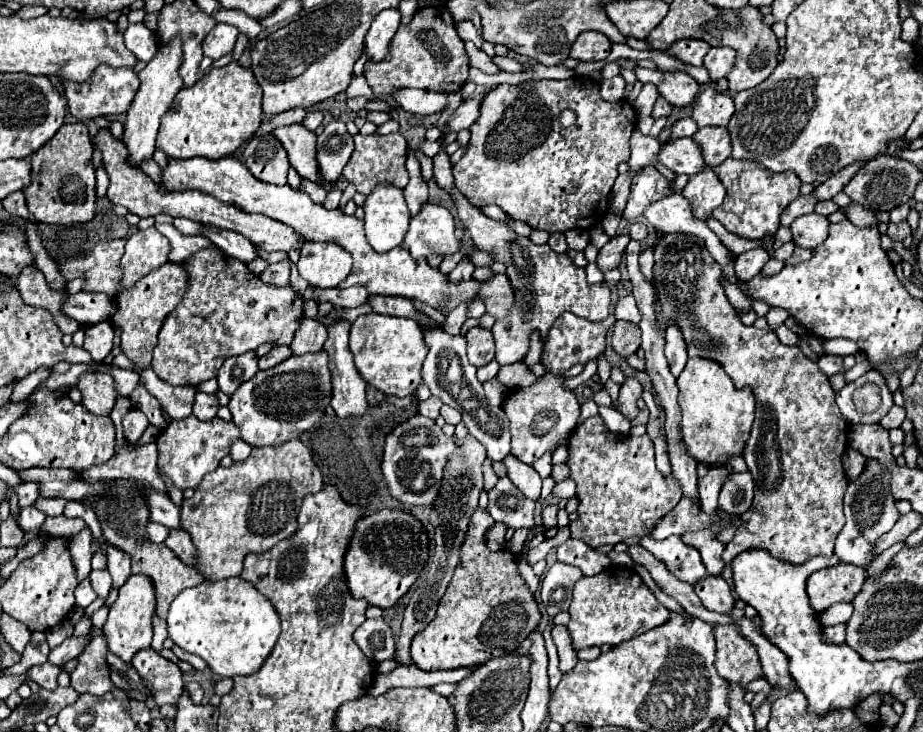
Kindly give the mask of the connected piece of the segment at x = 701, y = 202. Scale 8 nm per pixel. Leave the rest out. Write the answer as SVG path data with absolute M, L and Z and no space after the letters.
M704 167L700 173L690 175L688 185L684 187L682 195L690 201L694 215L704 221L704 217L708 213L712 213L712 209L722 205L724 187L722 187L718 175L710 167Z

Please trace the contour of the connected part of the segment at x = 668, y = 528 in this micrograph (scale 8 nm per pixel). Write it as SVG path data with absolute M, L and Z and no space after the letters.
M680 499L680 503L664 515L646 535L652 539L666 539L670 535L684 535L694 527L708 527L710 517L702 511L698 503L690 503L690 499Z

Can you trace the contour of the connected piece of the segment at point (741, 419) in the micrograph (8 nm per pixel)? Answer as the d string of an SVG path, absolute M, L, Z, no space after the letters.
M690 357L678 377L678 403L682 409L682 441L690 457L698 463L716 467L726 465L734 455L742 455L756 415L756 399L750 387L736 389L724 369L704 357Z

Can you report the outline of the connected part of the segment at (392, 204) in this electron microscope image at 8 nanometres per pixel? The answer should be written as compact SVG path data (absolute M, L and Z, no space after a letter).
M378 183L364 203L366 239L374 251L398 247L408 231L410 211L404 201L404 189L392 183Z

